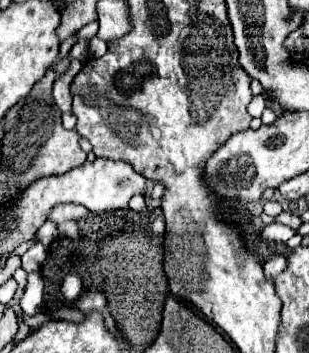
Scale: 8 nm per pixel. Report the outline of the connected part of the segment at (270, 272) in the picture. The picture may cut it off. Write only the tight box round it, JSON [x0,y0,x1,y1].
[264,256,286,280]

